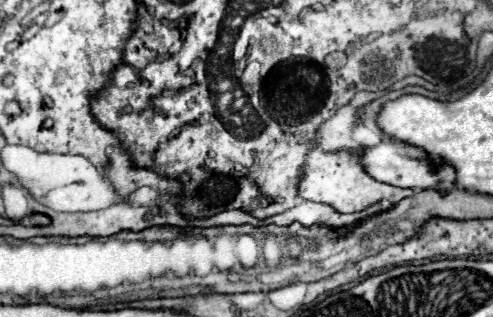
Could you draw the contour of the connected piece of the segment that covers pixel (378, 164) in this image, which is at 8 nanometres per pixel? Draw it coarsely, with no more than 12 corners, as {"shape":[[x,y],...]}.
{"shape":[[382,142],[362,162],[372,178],[426,190],[456,182],[424,148]]}

